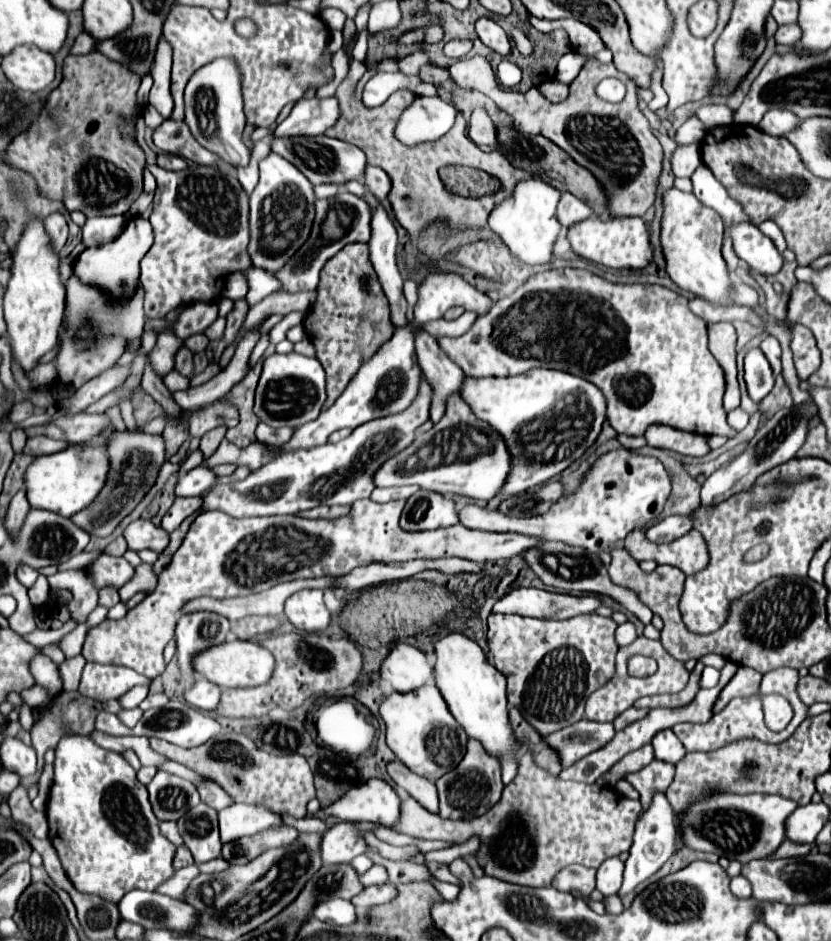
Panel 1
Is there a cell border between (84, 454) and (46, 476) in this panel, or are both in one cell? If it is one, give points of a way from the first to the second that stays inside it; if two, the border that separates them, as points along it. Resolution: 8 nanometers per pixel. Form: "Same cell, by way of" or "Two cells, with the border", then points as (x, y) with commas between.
Same cell, by way of (69, 470)

